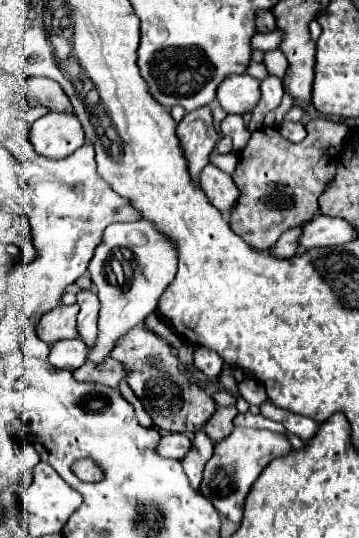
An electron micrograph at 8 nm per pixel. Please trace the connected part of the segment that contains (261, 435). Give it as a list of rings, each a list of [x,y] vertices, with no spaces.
[[[234,428],[234,432],[214,446],[214,456],[204,468],[204,478],[200,492],[212,502],[212,506],[228,520],[240,522],[244,512],[244,498],[250,492],[250,486],[256,482],[260,472],[278,456],[292,450],[284,434],[256,428]]]

